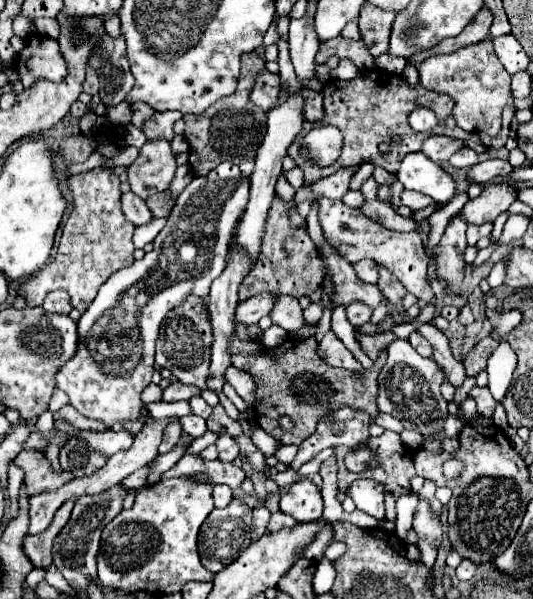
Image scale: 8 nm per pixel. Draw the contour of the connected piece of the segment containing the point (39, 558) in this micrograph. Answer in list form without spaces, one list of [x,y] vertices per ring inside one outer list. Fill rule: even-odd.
[[[69,499],[69,503],[63,503],[61,509],[57,511],[53,523],[41,533],[41,535],[29,535],[23,539],[23,551],[25,555],[29,557],[29,561],[39,567],[39,569],[47,569],[53,559],[51,559],[51,547],[53,547],[53,541],[57,537],[57,533],[61,533],[61,529],[65,527],[65,523],[69,521],[71,517],[71,509],[73,509],[75,501]]]

